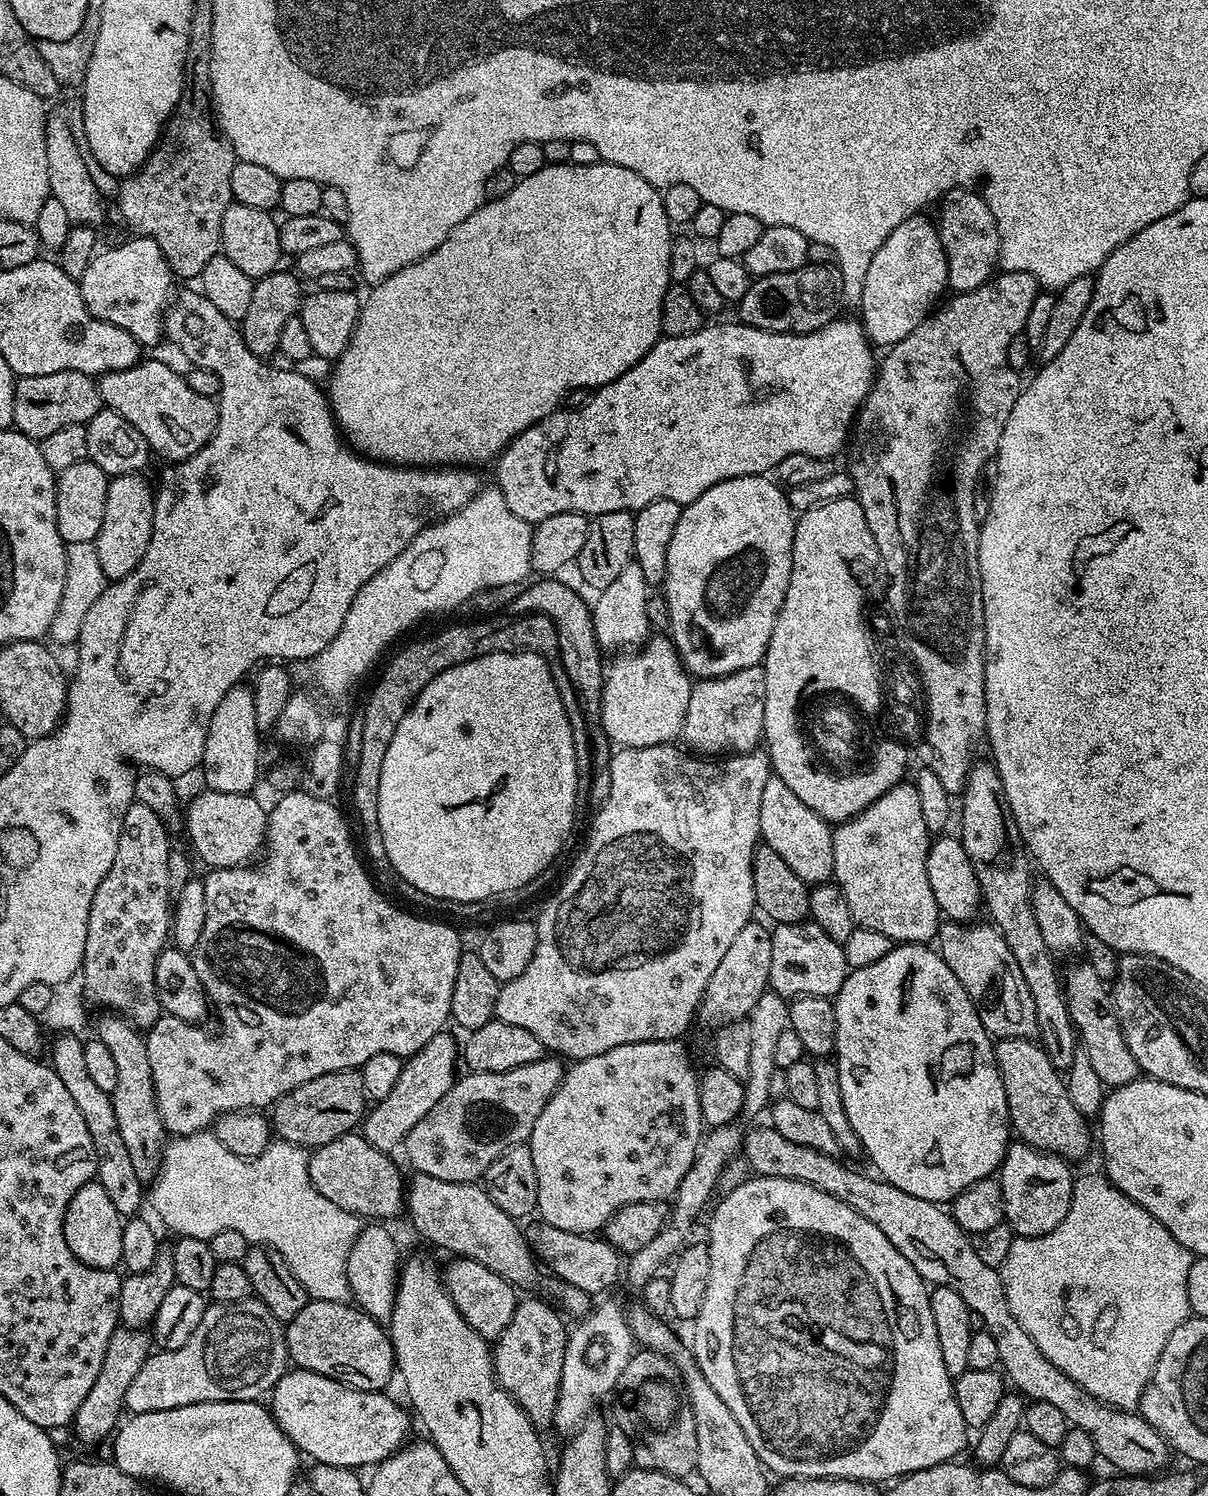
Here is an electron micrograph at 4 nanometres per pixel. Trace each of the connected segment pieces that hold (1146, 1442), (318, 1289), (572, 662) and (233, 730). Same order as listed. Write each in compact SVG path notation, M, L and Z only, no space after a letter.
M771 1126L756 1128L749 1136L747 1133L743 1137L742 1156L748 1159L755 1175L790 1178L806 1182L826 1194L834 1194L838 1202L846 1202L846 1206L858 1210L862 1218L870 1218L870 1222L874 1222L874 1226L878 1226L878 1230L882 1230L882 1234L894 1242L898 1254L902 1254L902 1258L906 1258L906 1262L918 1270L925 1282L958 1290L973 1317L979 1323L981 1320L984 1323L981 1325L998 1342L999 1367L1007 1383L1029 1401L1051 1402L1061 1414L1066 1414L1071 1427L1086 1430L1086 1434L1090 1434L1090 1439L1094 1441L1097 1457L1113 1464L1117 1473L1147 1477L1163 1469L1160 1467L1170 1457L1170 1449L1158 1430L1154 1430L1154 1426L1150 1426L1150 1422L1146 1422L1135 1411L1114 1408L1086 1394L1086 1390L1082 1390L1074 1378L1066 1378L1066 1374L1062 1374L1062 1370L1058 1370L1058 1366L1054 1366L1054 1362L1050 1362L1050 1358L1038 1350L1034 1338L1030 1338L1030 1334L1018 1326L1018 1318L1010 1314L1010 1302L1006 1302L999 1271L978 1259L972 1236L961 1230L947 1207L926 1198L914 1198L914 1194L898 1190L898 1186L889 1184L883 1178L867 1176L856 1168L847 1168L835 1156L827 1156L810 1146L798 1146L798 1142L782 1138L782 1134L778 1134L778 1130Z
M215 1131L177 1136L165 1143L160 1173L150 1184L150 1204L152 1200L152 1208L160 1215L161 1222L176 1232L177 1237L208 1241L221 1230L238 1230L249 1245L267 1244L286 1258L286 1266L294 1270L294 1278L302 1282L309 1298L342 1304L352 1295L347 1281L347 1259L362 1229L362 1220L342 1210L342 1206L334 1206L330 1198L322 1198L322 1194L314 1190L308 1169L309 1155L309 1149L276 1138L268 1143L262 1154L247 1160L238 1154L230 1154L230 1150L218 1142Z
M540 578L537 584L529 583L525 592L520 592L512 600L511 611L516 614L541 612L550 622L554 622L554 630L558 630L558 646L562 666L566 666L566 674L570 674L570 682L578 694L575 722L582 722L587 740L587 757L589 777L593 785L605 783L608 762L614 751L602 726L602 694L604 693L604 677L606 664L600 661L602 649L596 640L592 625L592 610L589 601L584 601L574 589L560 578Z
M237 686L231 688L218 702L218 710L214 710L214 718L210 718L210 730L206 730L206 750L204 751L204 762L202 773L209 789L213 792L222 794L242 794L251 793L252 787L256 784L256 779L261 779L262 768L260 772L260 740L262 734L258 730L258 722L254 718L254 694L251 687Z

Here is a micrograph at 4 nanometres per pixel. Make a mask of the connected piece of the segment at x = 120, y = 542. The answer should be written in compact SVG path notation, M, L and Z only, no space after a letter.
M131 472L125 476L113 476L106 490L106 515L102 518L102 530L98 530L95 546L98 562L102 562L105 581L126 578L142 562L142 554L150 546L150 534L154 530L154 488L144 481L143 475Z

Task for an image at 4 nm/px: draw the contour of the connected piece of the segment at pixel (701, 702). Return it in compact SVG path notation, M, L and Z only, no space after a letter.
M763 665L747 667L732 675L697 679L682 733L685 745L704 756L722 756L755 751L763 739L766 704L766 674Z

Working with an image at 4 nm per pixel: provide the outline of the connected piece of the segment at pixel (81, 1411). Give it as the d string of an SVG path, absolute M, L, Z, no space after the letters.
M118 1326L114 1334L110 1334L106 1358L102 1358L102 1370L98 1370L94 1386L90 1386L86 1399L82 1401L82 1406L78 1406L78 1414L70 1425L75 1443L96 1444L99 1440L107 1441L115 1433L122 1420L120 1412L125 1411L126 1390L130 1390L130 1382L134 1382L138 1370L142 1370L142 1362L146 1362L153 1351L154 1341L145 1329Z

